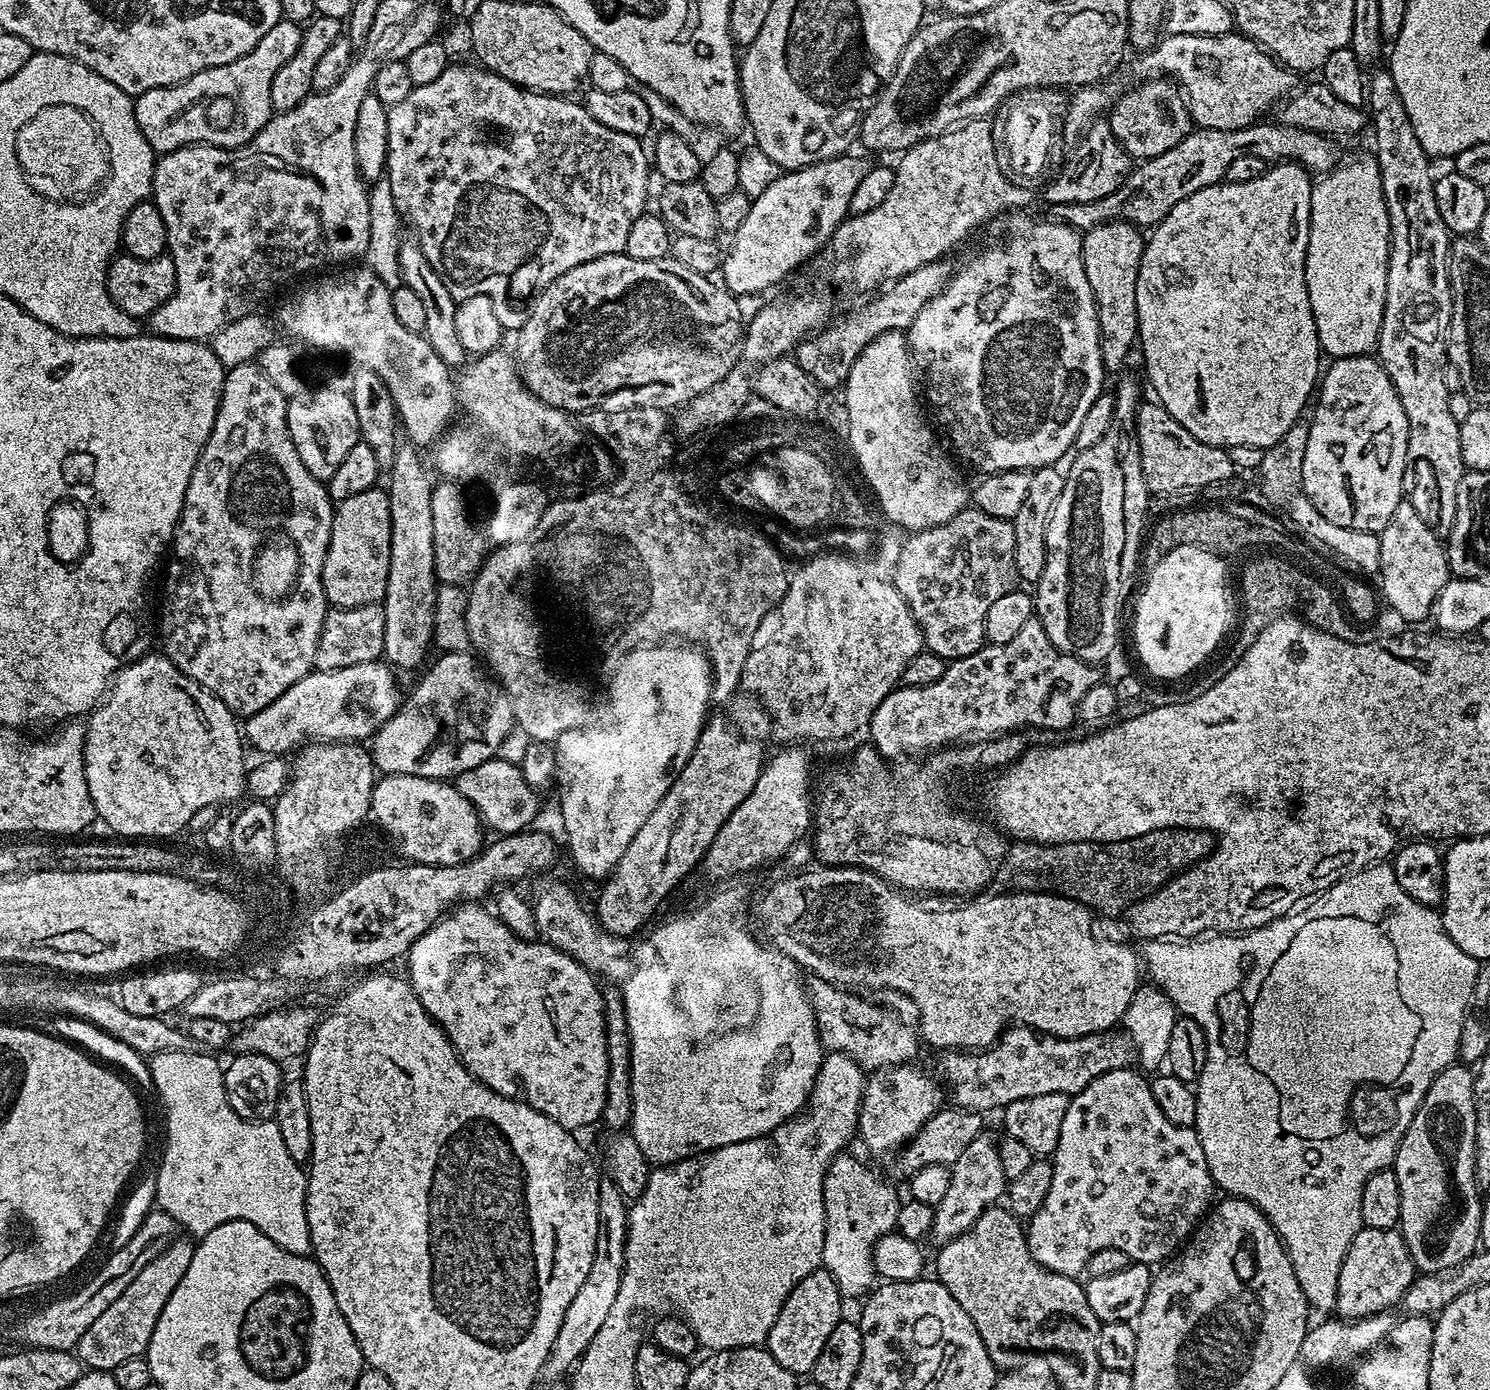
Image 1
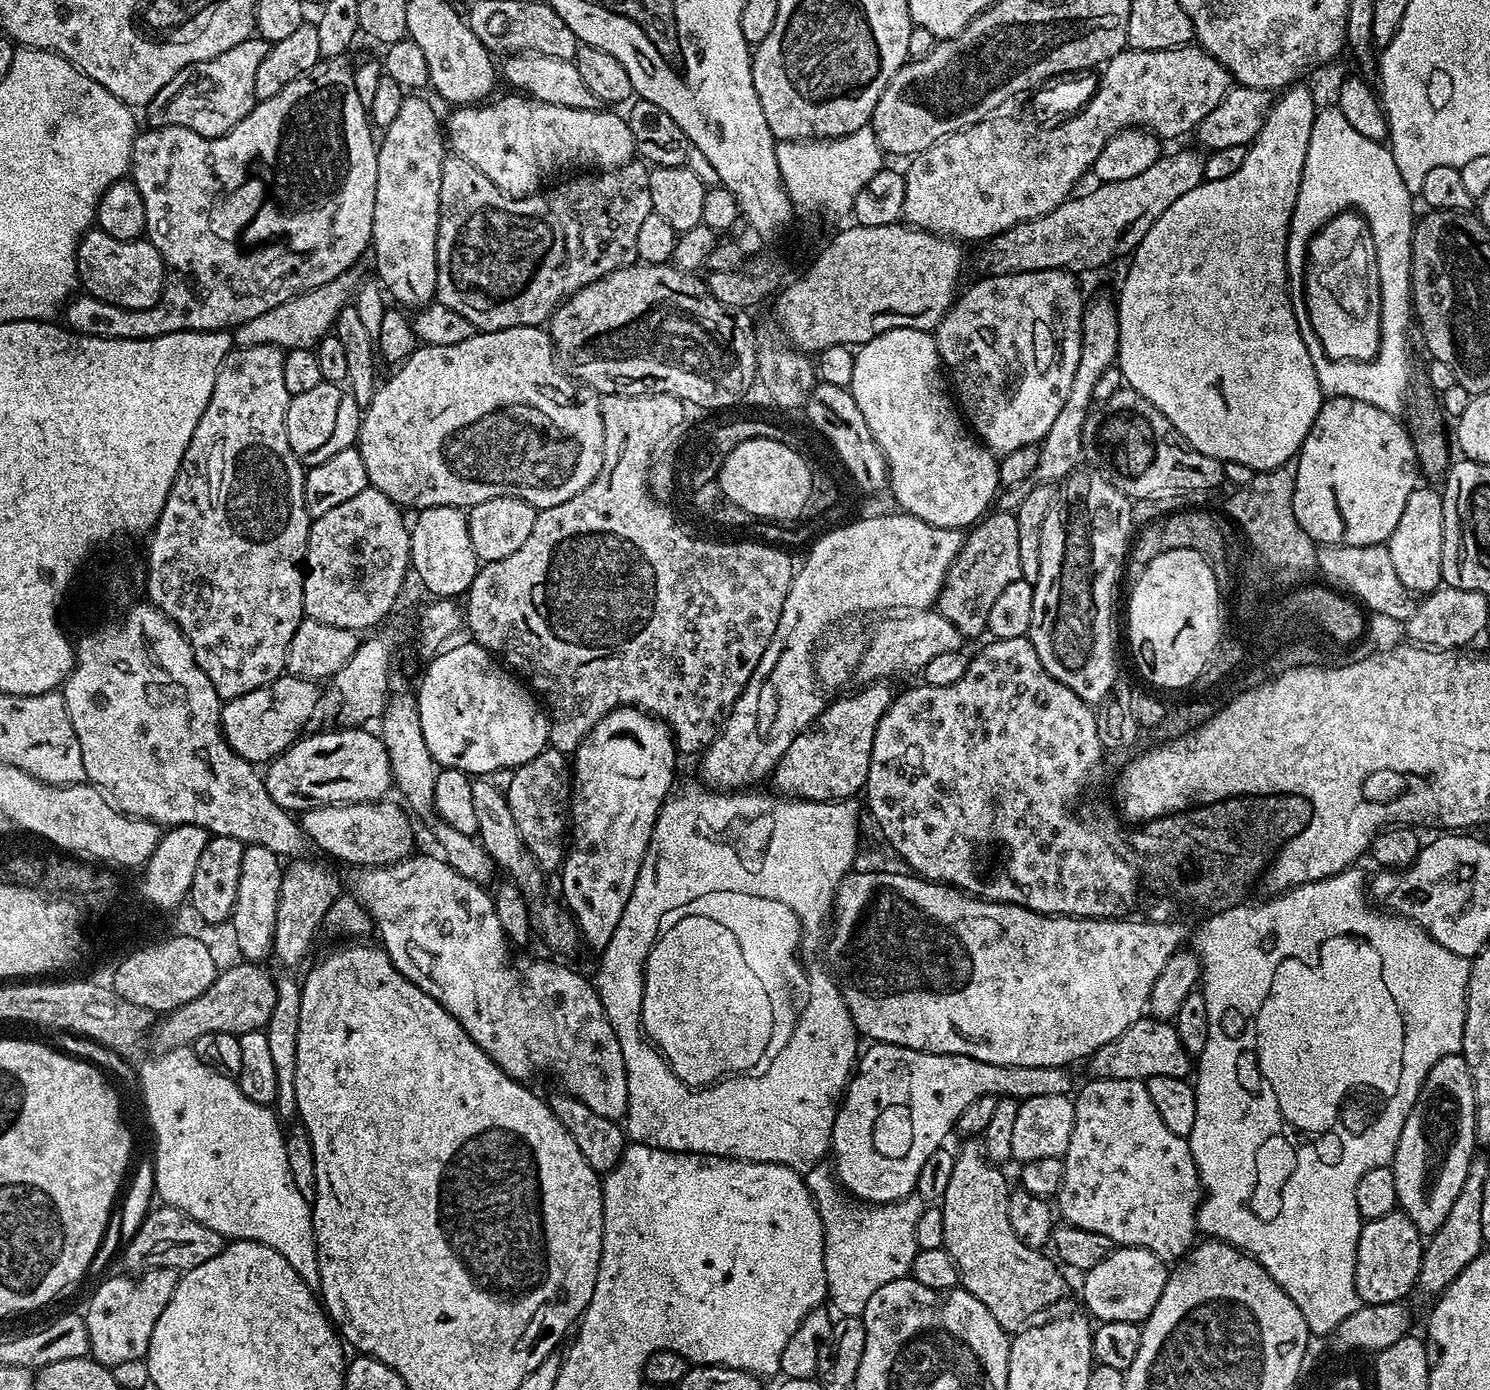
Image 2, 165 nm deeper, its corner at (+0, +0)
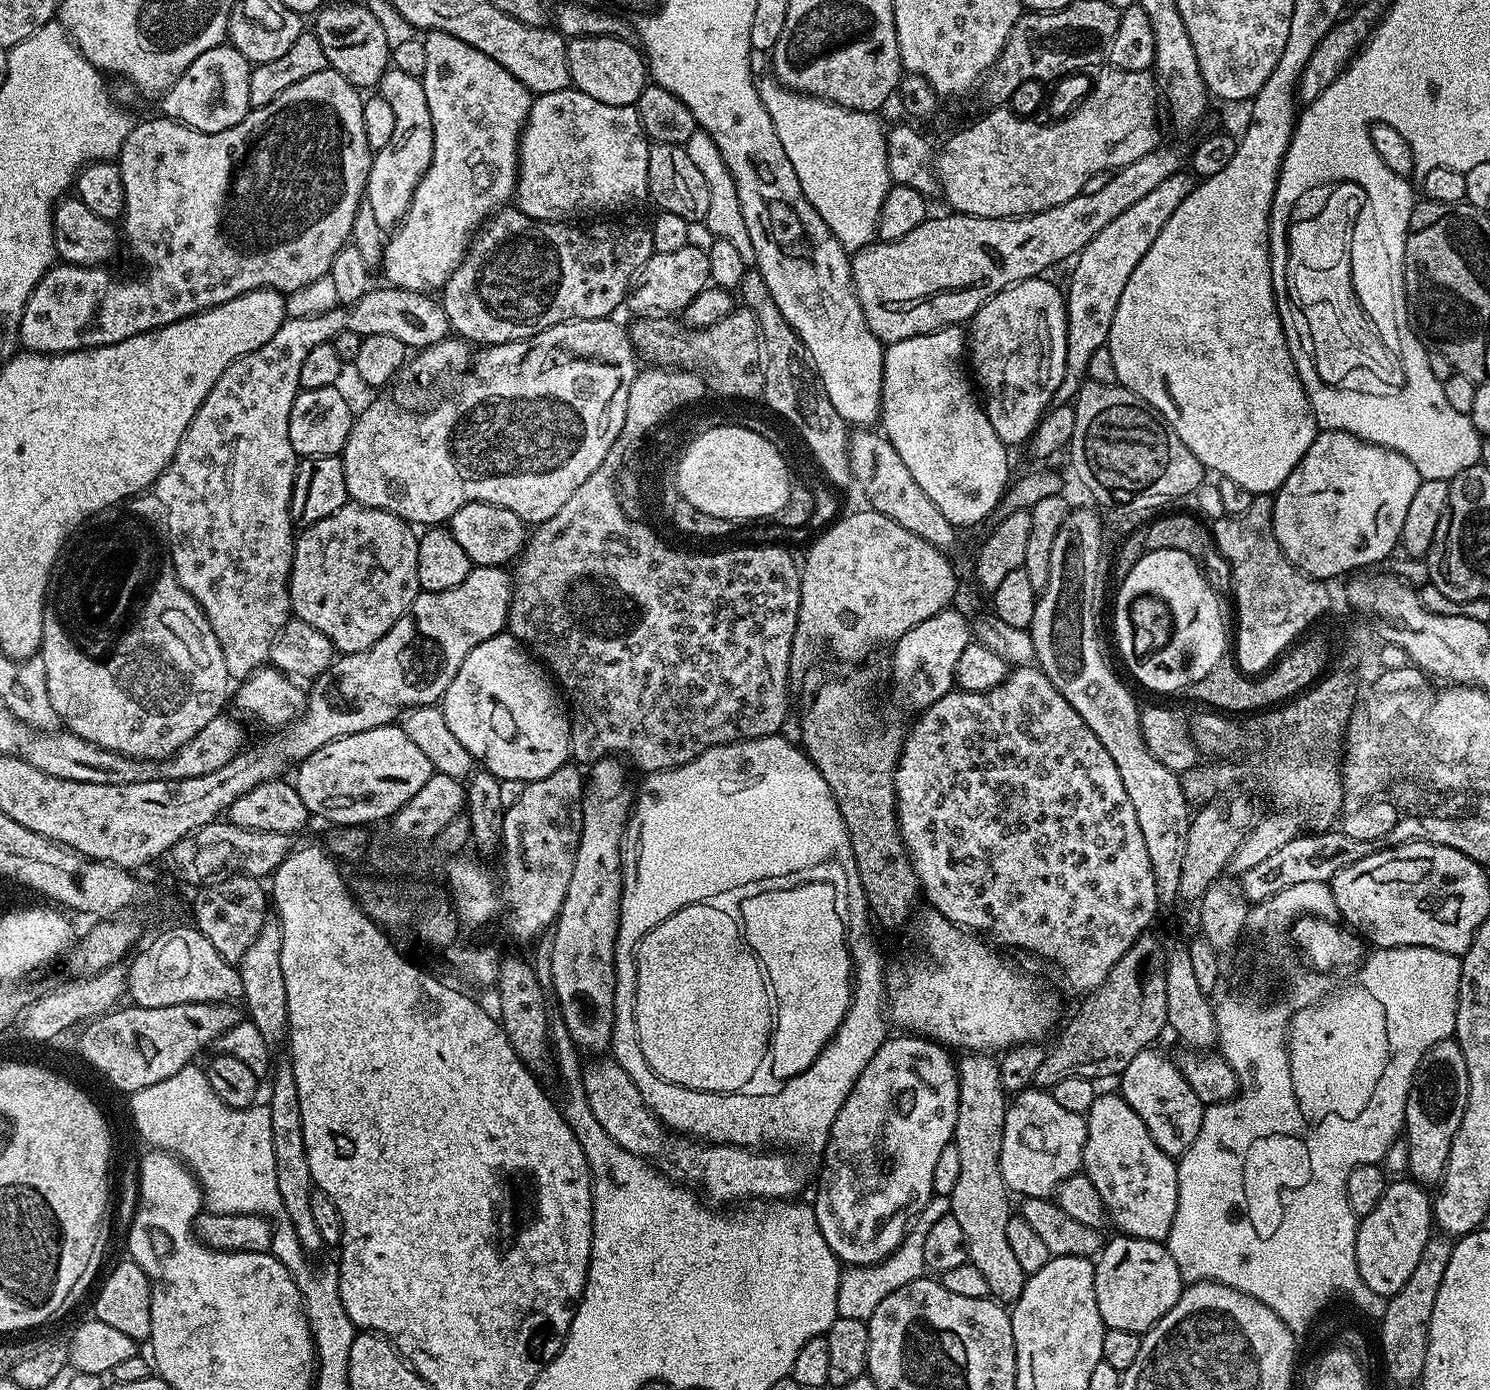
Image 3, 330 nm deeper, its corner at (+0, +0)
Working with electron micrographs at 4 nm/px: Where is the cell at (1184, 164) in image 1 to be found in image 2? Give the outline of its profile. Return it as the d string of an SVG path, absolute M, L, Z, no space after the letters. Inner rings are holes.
M1196 152L1161 155L1154 166L1142 170L1142 174L1134 178L1122 178L1122 182L1109 184L1097 183L1093 192L1085 196L1073 195L1050 214L1027 220L1025 224L1015 224L981 247L984 249L976 260L977 266L989 277L1038 270L1081 274L1091 268L1100 268L1119 256L1127 257L1136 251L1142 238L1146 238L1150 226L1154 226L1154 222L1158 222L1158 218L1162 218L1162 214L1166 214L1182 194L1204 183L1205 157Z

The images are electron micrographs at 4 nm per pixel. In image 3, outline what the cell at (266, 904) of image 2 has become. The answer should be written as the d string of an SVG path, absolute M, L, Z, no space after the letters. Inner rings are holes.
M268 918L264 921L258 938L250 942L250 950L242 954L238 965L242 978L242 1004L246 1009L247 1019L251 1020L254 1026L258 1026L258 1031L262 1033L262 1038L266 1038L269 1046L283 1045L288 1034L288 1003L286 1002L286 982L282 978L280 965L281 954L280 922L275 918Z

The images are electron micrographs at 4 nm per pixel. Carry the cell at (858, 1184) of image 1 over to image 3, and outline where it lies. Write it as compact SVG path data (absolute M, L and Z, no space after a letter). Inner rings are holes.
M934 1194L928 1199L926 1206L922 1206L920 1215L916 1217L909 1232L904 1236L898 1250L888 1256L882 1264L870 1267L858 1267L856 1265L845 1267L840 1276L837 1315L866 1322L874 1310L878 1308L878 1303L882 1302L883 1298L888 1297L894 1290L898 1290L914 1280L921 1279L926 1270L925 1258L923 1257L923 1243L926 1242L926 1233L930 1230L930 1226L934 1226L934 1222L938 1222L938 1218L949 1215L949 1212L949 1197Z

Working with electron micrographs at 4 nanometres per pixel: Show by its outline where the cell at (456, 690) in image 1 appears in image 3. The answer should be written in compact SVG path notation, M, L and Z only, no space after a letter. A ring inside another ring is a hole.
M507 630L494 638L486 638L486 642L474 646L474 650L466 654L466 662L458 666L454 682L450 682L443 694L442 711L454 738L470 750L473 761L484 763L481 764L483 771L494 774L499 781L520 779L529 782L546 778L569 763L572 722L565 697L543 663Z

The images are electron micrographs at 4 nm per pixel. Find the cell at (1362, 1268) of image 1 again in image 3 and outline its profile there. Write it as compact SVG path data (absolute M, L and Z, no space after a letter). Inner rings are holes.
M1396 1178L1389 1183L1382 1202L1368 1216L1359 1221L1356 1230L1356 1261L1362 1282L1374 1290L1374 1294L1391 1298L1406 1286L1426 1242L1434 1232L1433 1201L1425 1189L1411 1178Z

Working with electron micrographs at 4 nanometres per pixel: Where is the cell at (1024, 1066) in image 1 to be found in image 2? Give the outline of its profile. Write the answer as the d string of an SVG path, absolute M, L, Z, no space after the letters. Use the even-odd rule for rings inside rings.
M1141 1018L1126 1026L1126 1030L1122 1030L1122 1034L1114 1038L1114 1042L1106 1042L1106 1046L1102 1046L1092 1055L1091 1064L1091 1075L1099 1079L1145 1082L1152 1076L1182 1080L1194 1068L1193 1057L1189 1056L1186 1046L1182 1046L1182 1038L1178 1038L1175 1023L1155 1018Z

